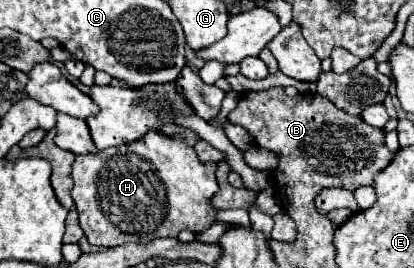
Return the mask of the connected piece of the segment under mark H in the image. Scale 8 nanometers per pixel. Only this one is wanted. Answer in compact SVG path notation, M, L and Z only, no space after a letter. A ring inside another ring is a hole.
M155 129L133 143L77 155L71 169L75 181L71 195L79 211L79 225L87 241L97 247L115 247L129 241L149 243L157 237L177 237L183 229L201 233L215 221L217 213L209 203L219 191L215 169L217 163L201 163L183 139L171 139ZM115 155L137 155L141 159L111 159Z

